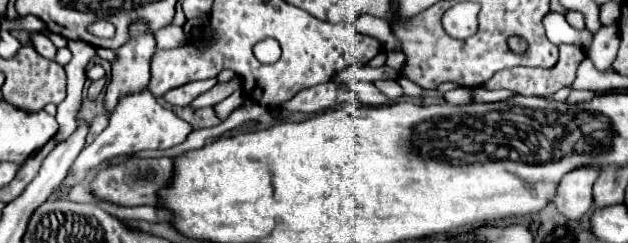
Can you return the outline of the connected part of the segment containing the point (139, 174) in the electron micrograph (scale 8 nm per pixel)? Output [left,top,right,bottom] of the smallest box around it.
[91,157,175,207]

